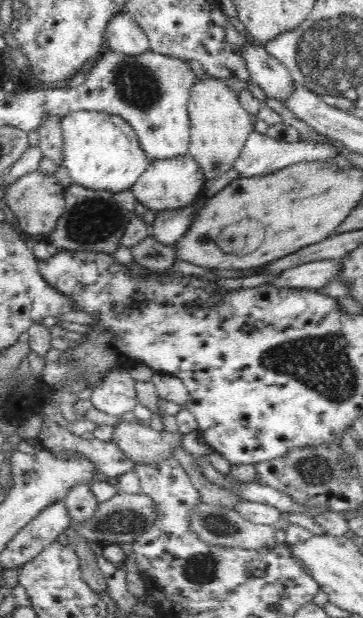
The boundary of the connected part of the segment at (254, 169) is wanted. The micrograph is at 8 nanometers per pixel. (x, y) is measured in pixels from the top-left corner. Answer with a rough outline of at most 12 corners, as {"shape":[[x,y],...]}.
{"shape":[[253,131],[232,168],[268,175],[296,162],[329,162],[324,142],[285,142]]}

